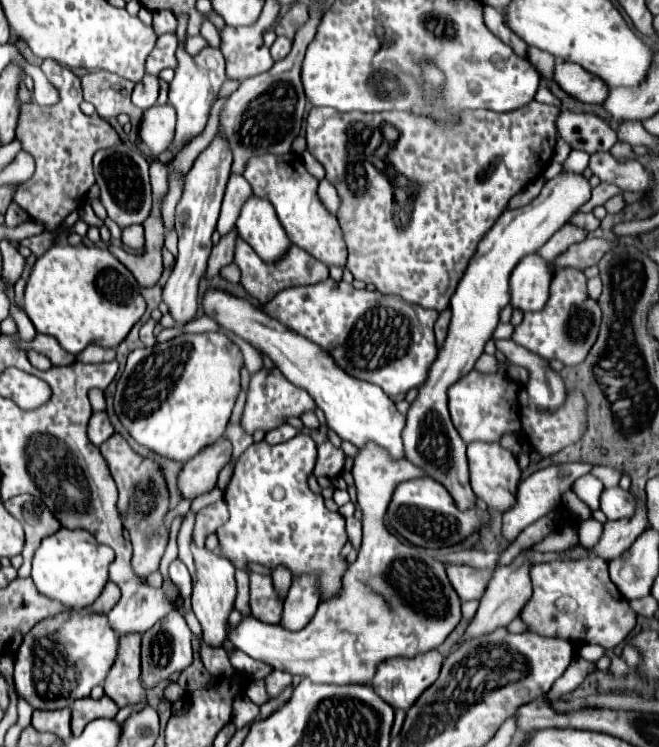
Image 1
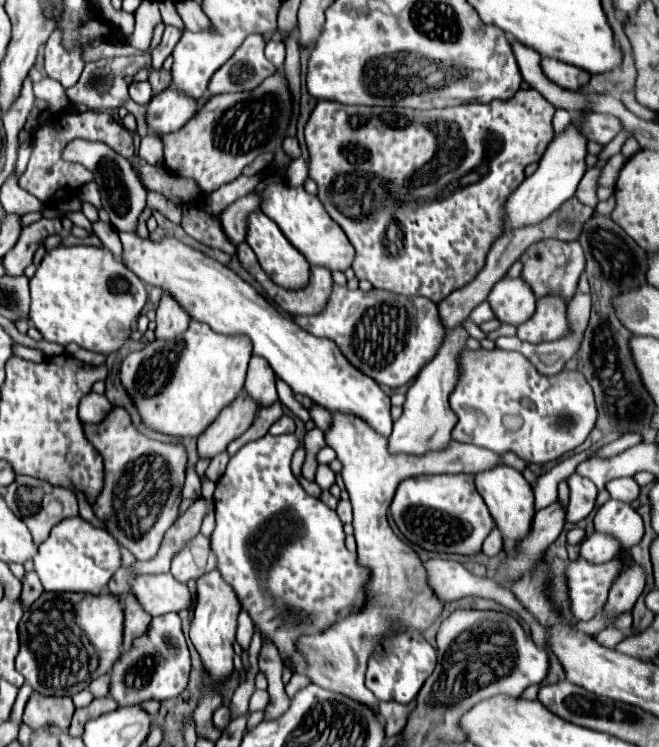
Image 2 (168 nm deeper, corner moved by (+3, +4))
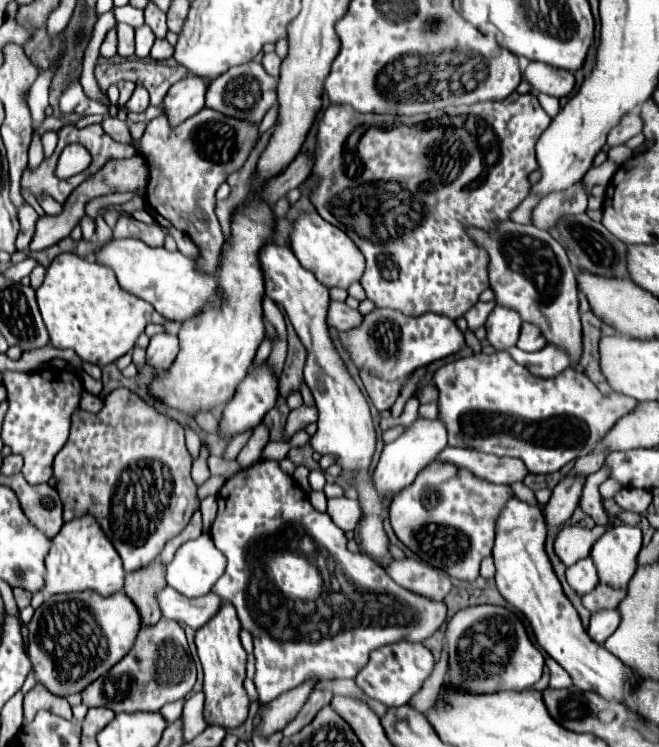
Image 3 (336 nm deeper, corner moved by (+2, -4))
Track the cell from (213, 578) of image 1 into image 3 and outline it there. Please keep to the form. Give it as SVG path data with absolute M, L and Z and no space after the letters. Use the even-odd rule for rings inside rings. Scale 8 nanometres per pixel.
M230 602L218 610L218 614L206 622L200 630L196 630L196 648L204 670L204 720L208 726L222 728L238 728L248 716L248 694L244 690L246 680L246 650L240 644L240 620Z

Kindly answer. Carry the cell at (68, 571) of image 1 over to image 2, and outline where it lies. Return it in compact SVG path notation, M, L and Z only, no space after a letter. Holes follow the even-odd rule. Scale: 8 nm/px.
M75 516L59 522L51 530L49 538L39 546L33 564L47 592L99 594L119 568L121 556L119 556L119 544L109 532L95 528L81 516Z

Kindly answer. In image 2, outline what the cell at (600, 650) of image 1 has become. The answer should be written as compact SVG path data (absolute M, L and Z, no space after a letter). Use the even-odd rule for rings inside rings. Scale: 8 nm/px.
M605 628L603 632L595 634L595 640L599 640L599 644L607 646L607 648L613 648L617 642L621 642L625 638L625 632L621 630L615 630L615 628Z

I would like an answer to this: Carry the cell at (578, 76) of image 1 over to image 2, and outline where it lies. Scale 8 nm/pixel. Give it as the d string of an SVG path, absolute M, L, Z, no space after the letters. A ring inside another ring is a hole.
M543 58L541 68L551 82L555 82L567 90L581 90L591 78L591 74L585 72L583 68L577 68L573 64L567 64L567 62L561 62L555 58Z

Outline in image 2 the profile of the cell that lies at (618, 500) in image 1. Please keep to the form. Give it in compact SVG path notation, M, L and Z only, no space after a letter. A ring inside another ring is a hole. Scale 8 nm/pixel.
M609 498L595 514L595 530L615 536L623 550L631 548L643 538L643 520L631 504Z

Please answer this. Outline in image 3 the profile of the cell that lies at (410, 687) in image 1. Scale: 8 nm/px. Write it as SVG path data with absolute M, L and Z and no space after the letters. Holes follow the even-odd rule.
M394 642L384 648L372 650L370 662L356 676L356 684L364 690L364 694L368 694L374 700L380 700L384 706L402 706L412 700L412 696L422 688L424 680L432 674L432 670L434 670L434 656L424 644L420 644L420 642Z

